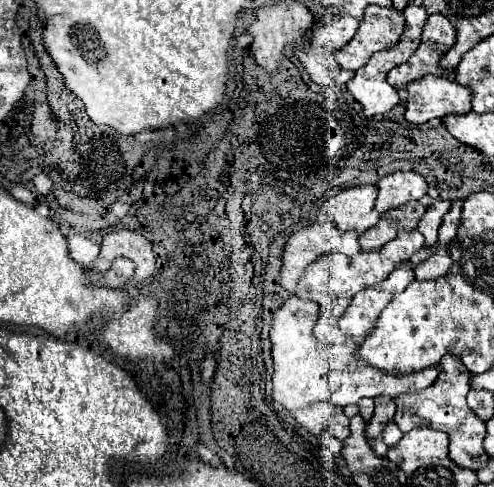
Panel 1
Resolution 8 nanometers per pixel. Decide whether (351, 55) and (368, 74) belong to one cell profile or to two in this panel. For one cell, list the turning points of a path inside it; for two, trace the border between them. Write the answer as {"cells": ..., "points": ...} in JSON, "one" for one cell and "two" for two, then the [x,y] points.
{"cells":"two","points":[[354,72],[357,72],[363,65],[366,65],[371,55],[395,47],[404,32]]}

